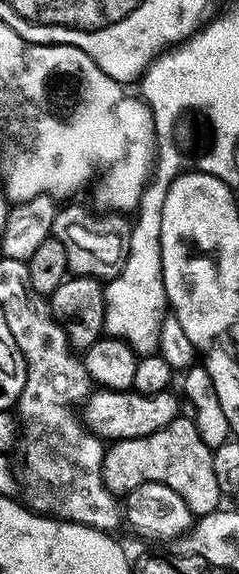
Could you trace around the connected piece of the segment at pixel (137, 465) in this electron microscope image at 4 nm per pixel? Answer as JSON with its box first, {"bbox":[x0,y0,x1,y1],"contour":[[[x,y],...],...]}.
{"bbox":[103,416,223,503],"contour":[[[177,416],[167,426],[155,433],[151,433],[149,436],[118,439],[106,449],[103,457],[103,482],[113,494],[123,496],[133,488],[139,487],[143,483],[151,482],[165,484],[166,487],[177,492],[185,502],[187,494],[183,494],[183,490],[215,490],[216,502],[222,503],[223,495],[219,484],[217,484],[215,471],[213,471],[213,453],[205,442],[201,440],[194,419],[183,417]]]}

